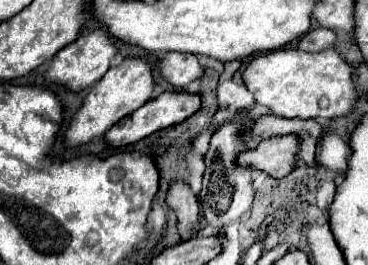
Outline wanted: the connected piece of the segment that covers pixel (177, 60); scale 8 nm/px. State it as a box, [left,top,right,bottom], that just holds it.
[160,53,204,87]

